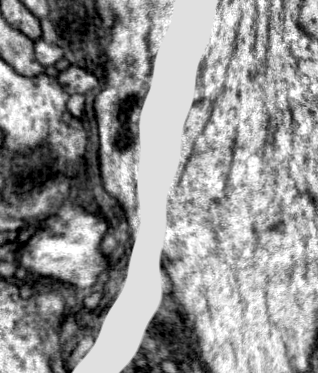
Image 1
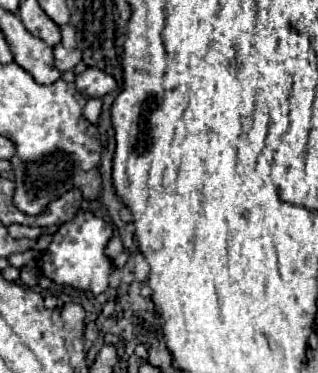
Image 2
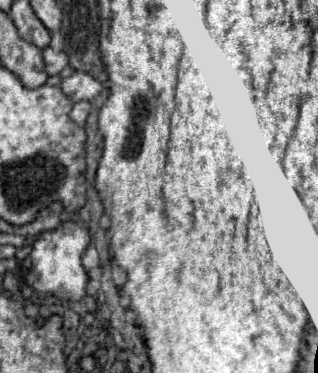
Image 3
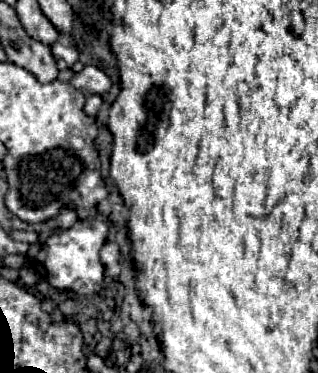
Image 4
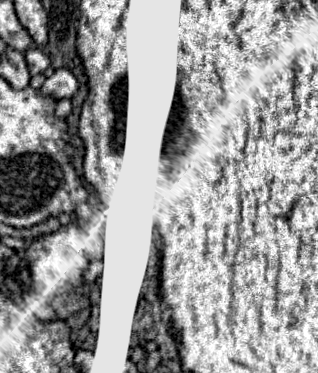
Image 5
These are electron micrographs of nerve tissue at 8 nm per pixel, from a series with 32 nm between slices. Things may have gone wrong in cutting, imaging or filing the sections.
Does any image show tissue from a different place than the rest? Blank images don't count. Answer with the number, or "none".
none

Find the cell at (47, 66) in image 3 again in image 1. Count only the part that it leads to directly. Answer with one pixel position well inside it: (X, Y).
(46, 54)

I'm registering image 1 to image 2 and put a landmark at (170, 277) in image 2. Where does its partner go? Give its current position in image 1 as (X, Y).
(196, 292)

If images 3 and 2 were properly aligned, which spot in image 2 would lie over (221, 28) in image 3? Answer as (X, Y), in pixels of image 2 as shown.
(209, 32)

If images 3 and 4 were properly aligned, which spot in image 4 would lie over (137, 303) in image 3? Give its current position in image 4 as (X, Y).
(155, 296)

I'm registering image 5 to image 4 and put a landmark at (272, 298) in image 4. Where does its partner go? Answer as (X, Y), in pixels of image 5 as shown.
(293, 296)

